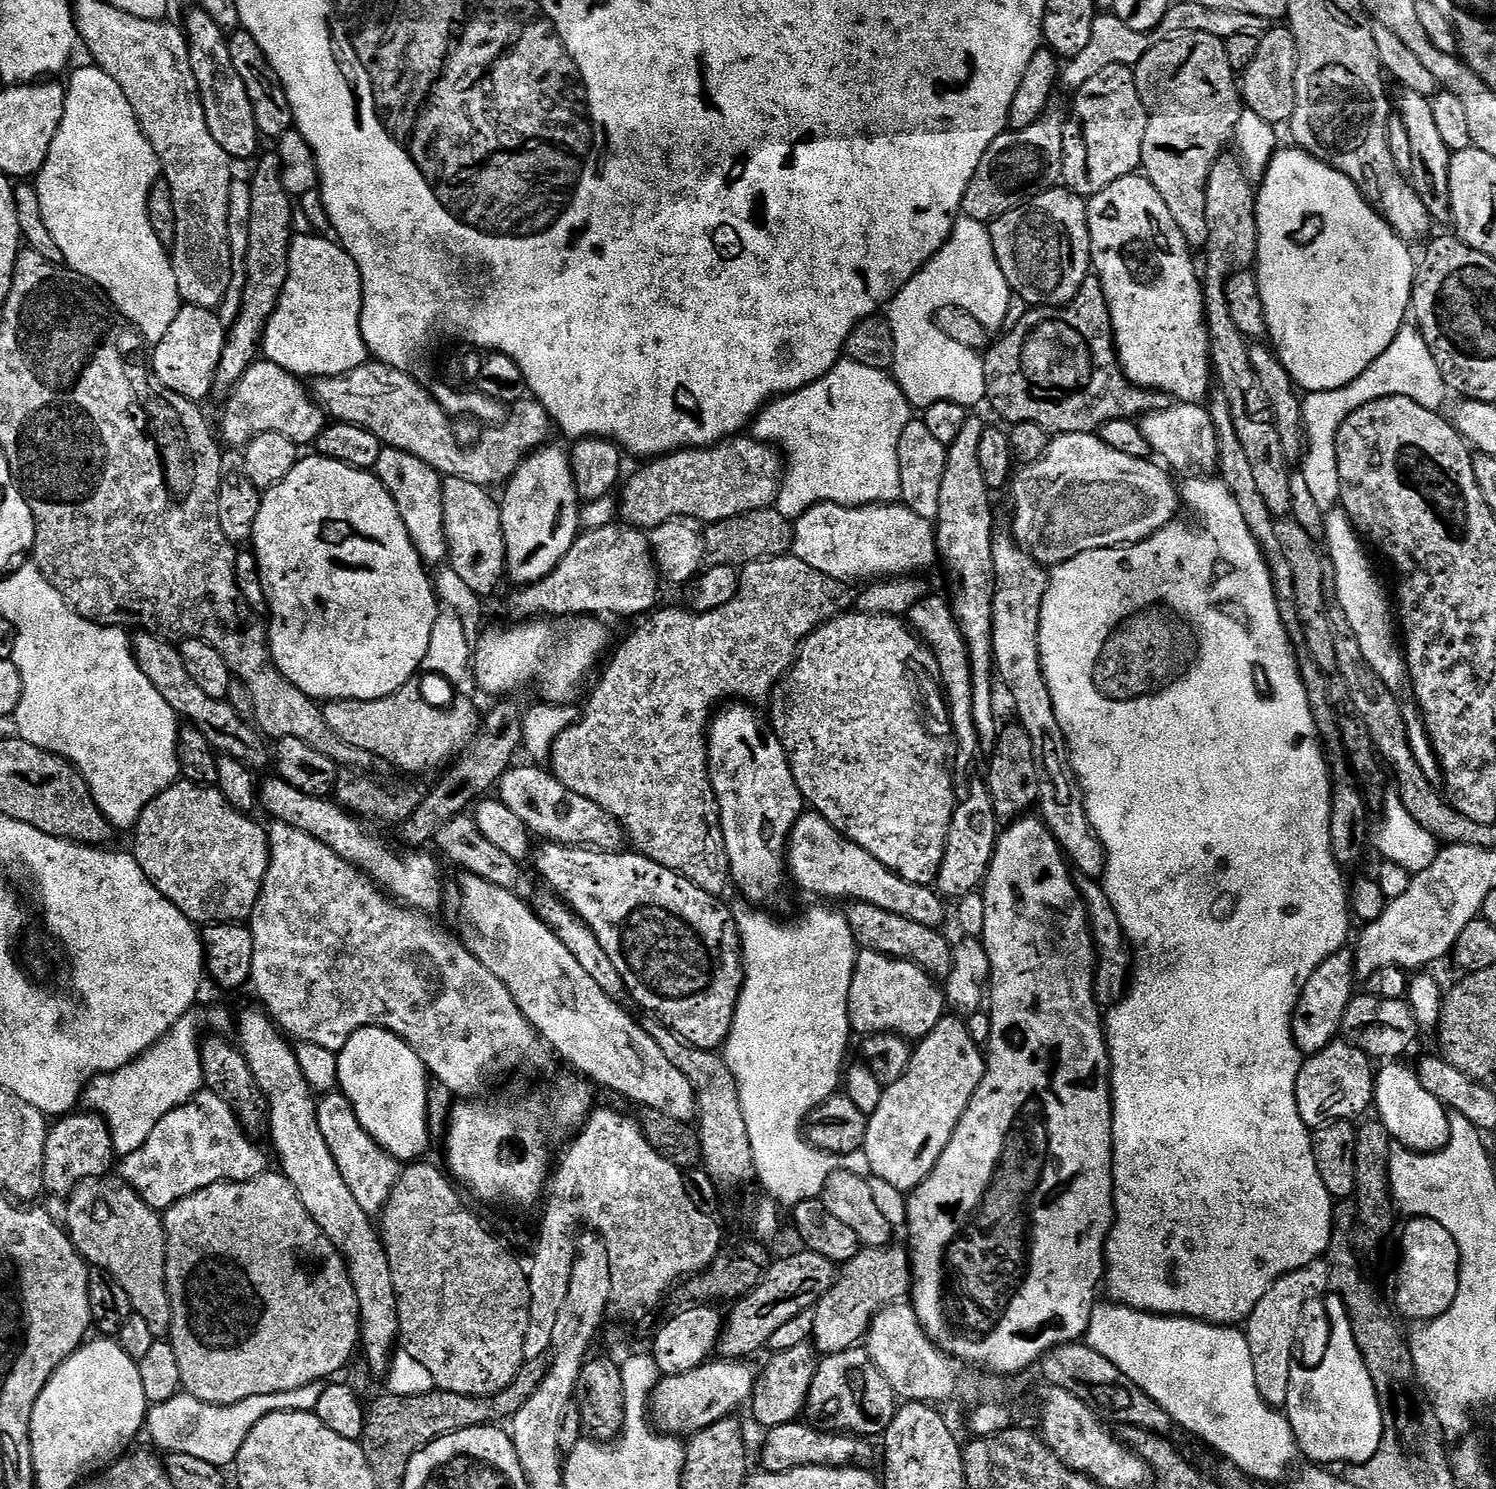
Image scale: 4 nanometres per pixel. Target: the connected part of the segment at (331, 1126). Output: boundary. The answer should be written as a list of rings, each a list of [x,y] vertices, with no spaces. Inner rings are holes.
[[[328,1094],[319,1101],[318,1126],[322,1126],[326,1146],[330,1146],[330,1154],[334,1154],[334,1162],[338,1162],[342,1178],[346,1178],[346,1186],[350,1186],[350,1194],[358,1198],[358,1206],[362,1206],[368,1216],[379,1217],[401,1176],[401,1161],[393,1158],[366,1130],[362,1130],[362,1122],[358,1122],[354,1106],[350,1106],[342,1094]]]

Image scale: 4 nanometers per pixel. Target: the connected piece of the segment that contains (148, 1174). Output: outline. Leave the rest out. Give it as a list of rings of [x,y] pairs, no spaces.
[[[201,1090],[188,1104],[166,1114],[143,1145],[119,1161],[118,1176],[152,1208],[167,1210],[206,1186],[246,1182],[269,1171],[267,1154],[251,1139],[255,1140],[217,1092]]]

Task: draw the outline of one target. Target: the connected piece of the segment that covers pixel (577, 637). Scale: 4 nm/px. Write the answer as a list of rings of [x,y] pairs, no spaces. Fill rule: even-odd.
[[[536,618],[531,622],[520,622],[517,628],[508,628],[504,633],[485,635],[475,649],[476,684],[492,696],[503,692],[516,692],[523,680],[536,680],[540,692],[552,704],[536,704],[522,716],[524,725],[523,747],[533,756],[533,761],[544,762],[551,757],[556,739],[570,725],[576,723],[578,712],[572,708],[563,708],[580,692],[584,679],[592,672],[592,667],[600,660],[604,647],[608,644],[608,632],[596,618],[581,619],[574,628],[568,628],[561,636],[551,628],[549,621]]]

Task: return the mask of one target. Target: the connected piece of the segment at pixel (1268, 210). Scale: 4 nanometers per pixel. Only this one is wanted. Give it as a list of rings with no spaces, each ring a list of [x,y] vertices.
[[[1295,146],[1281,147],[1269,162],[1264,180],[1258,185],[1256,193],[1256,225],[1258,226],[1258,246],[1256,247],[1254,271],[1268,323],[1267,339],[1282,362],[1282,366],[1288,372],[1289,378],[1292,379],[1293,385],[1305,393],[1310,393],[1338,390],[1354,382],[1354,378],[1358,378],[1358,374],[1365,372],[1384,353],[1386,346],[1394,342],[1398,330],[1403,328],[1409,319],[1412,306],[1412,283],[1416,281],[1418,267],[1414,256],[1412,260],[1411,250],[1408,249],[1411,247],[1385,222],[1384,217],[1376,211],[1372,201],[1362,195],[1358,186],[1350,182],[1350,178],[1346,178],[1346,174],[1334,170],[1328,164],[1323,164],[1309,152],[1304,152]]]

